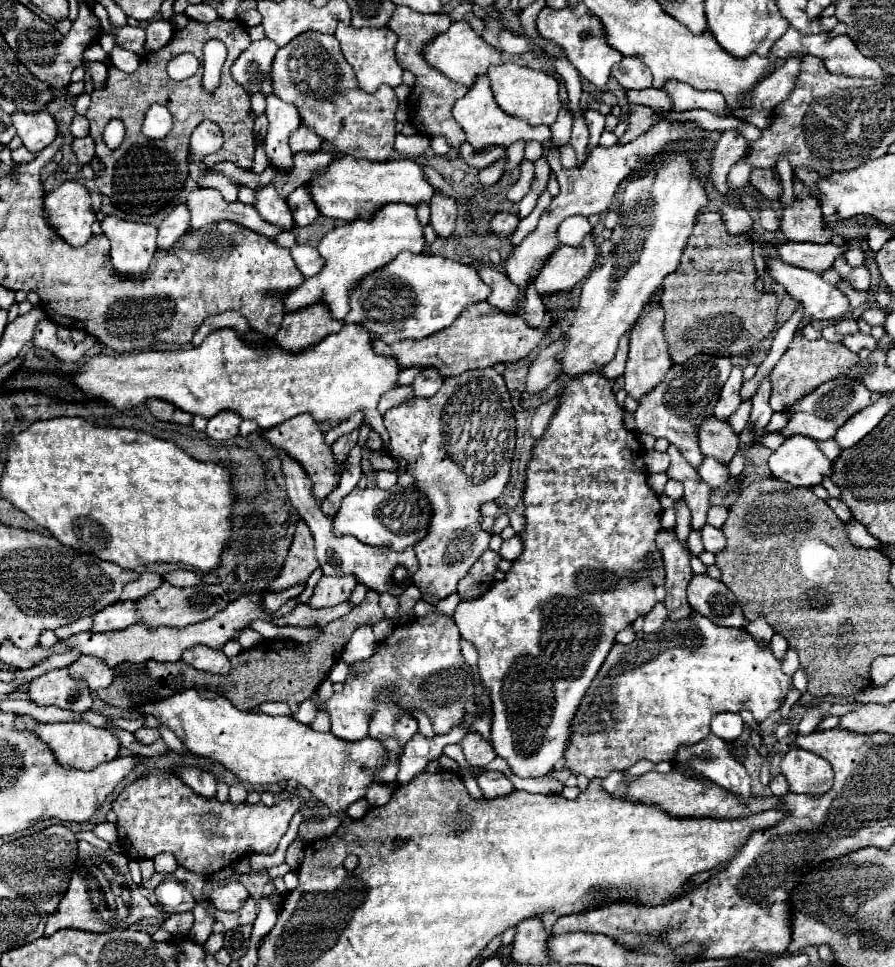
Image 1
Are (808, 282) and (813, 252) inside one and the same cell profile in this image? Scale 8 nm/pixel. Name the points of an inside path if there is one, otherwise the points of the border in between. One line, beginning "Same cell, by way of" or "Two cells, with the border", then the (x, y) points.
Two cells, with the border (771, 246), (778, 253), (778, 258), (780, 258), (782, 262), (788, 263), (789, 265), (794, 265), (795, 267), (813, 270), (815, 273), (820, 274)

